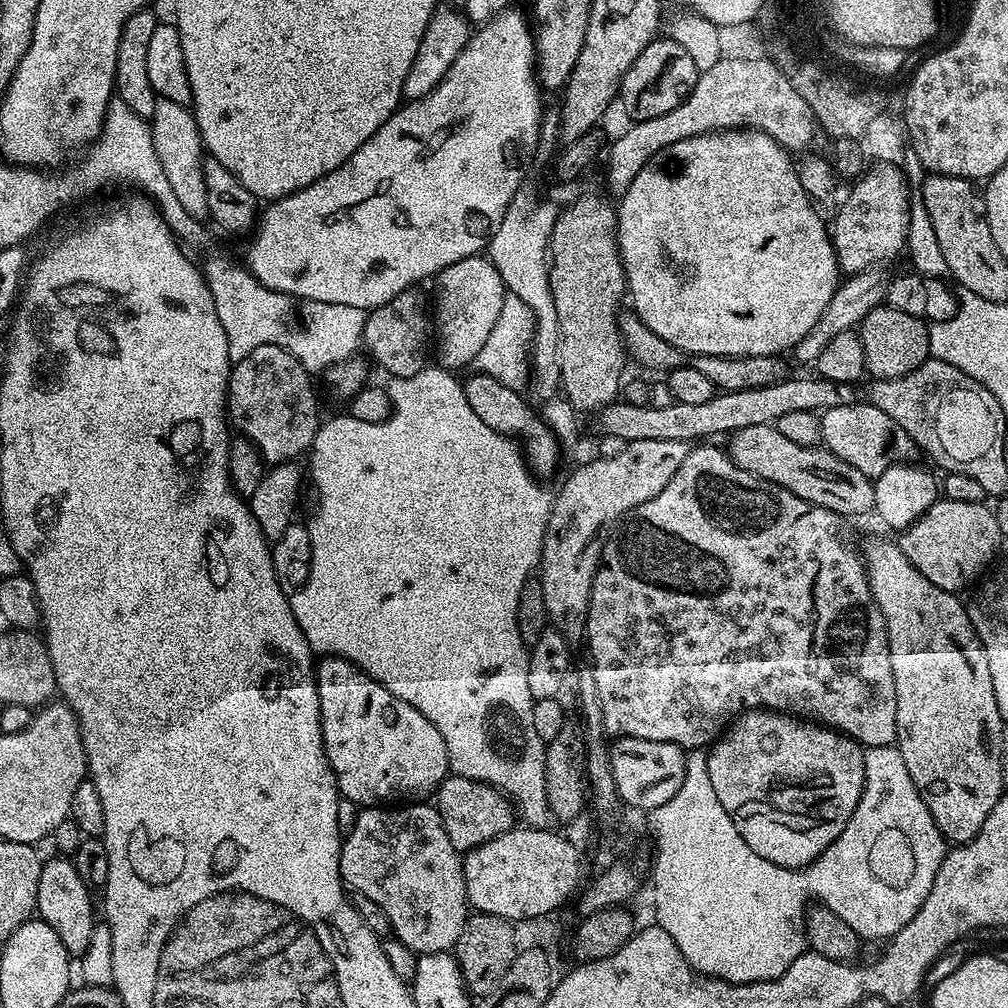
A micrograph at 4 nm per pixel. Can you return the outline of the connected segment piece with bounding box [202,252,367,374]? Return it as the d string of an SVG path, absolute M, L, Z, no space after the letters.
M214 252L205 260L204 264L202 263L202 271L204 280L210 286L211 297L214 298L218 320L222 323L222 330L226 333L227 352L233 363L246 358L254 350L258 350L259 346L278 345L279 348L285 348L294 354L310 374L317 374L316 372L320 370L324 372L338 363L353 359L357 355L356 350L361 349L367 320L367 311L363 308L342 303L308 302L302 306L304 308L300 314L300 324L296 326L292 321L294 310L291 306L293 304L291 299L284 292L262 286L245 265L241 263L239 265L222 252Z

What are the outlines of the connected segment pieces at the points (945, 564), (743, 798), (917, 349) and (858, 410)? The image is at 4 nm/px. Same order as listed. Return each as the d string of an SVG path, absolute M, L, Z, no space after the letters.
M940 499L898 538L907 560L940 589L958 592L993 558L1002 542L995 511L985 503L950 502Z
M749 710L740 713L727 731L711 745L708 752L708 765L710 766L710 783L714 785L714 791L718 793L718 802L722 802L726 814L730 814L738 834L746 838L746 846L750 846L750 850L754 850L758 858L766 858L766 862L774 862L774 866L793 870L807 868L808 865L813 864L824 853L826 846L830 846L840 837L842 830L846 830L846 822L850 822L864 789L864 748L861 745L831 728L825 728L823 724L771 710Z
M887 306L872 308L858 326L860 341L866 350L867 375L878 380L902 378L922 366L922 362L930 356L928 330L929 325L914 314L906 314L903 310Z
M867 402L824 410L820 416L820 438L823 447L842 458L842 462L848 462L854 466L854 470L862 470L862 474L873 478L881 476L889 464L912 462L918 456L917 446L910 434L906 434L906 430L902 430L902 426L898 426L890 414Z

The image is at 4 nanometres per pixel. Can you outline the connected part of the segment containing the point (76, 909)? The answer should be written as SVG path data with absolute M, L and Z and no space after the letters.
M53 855L53 860L45 859L40 865L38 894L36 895L36 912L39 919L46 922L62 938L69 957L80 958L91 944L91 935L98 925L98 918L92 914L92 896L88 885L78 878L78 870L71 859L63 855Z

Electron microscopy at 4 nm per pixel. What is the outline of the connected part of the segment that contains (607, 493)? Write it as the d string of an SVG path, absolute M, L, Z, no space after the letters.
M676 440L628 442L624 450L616 456L598 456L580 465L571 472L559 492L557 490L555 493L550 518L547 520L546 538L542 542L538 579L542 586L542 594L546 598L549 623L557 632L562 633L566 640L574 642L578 637L581 639L587 629L589 594L594 587L593 576L605 542L630 509L656 497L666 488L666 484L688 457L691 449L691 443Z

